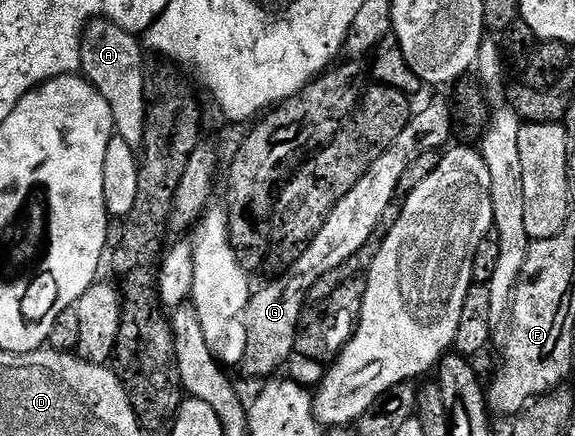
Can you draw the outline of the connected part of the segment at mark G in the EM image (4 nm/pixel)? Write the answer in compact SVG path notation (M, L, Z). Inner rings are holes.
M433 100L422 112L414 111L407 126L403 126L399 138L395 138L395 142L391 142L391 146L387 146L387 150L375 158L367 174L363 174L363 178L359 178L359 182L355 182L355 186L351 186L351 190L339 198L335 210L327 214L327 222L323 222L319 234L315 234L313 241L302 248L297 261L288 265L286 272L289 273L263 285L258 292L256 289L250 295L243 317L247 344L245 359L239 365L240 371L245 371L249 376L265 376L264 378L280 373L277 371L288 362L289 355L294 355L297 347L297 330L301 327L301 317L307 308L308 292L319 278L324 275L333 276L335 266L343 266L347 258L359 254L359 250L367 246L367 238L375 234L379 218L383 218L387 206L398 199L399 182L403 174L407 174L407 166L415 162L420 152L426 151L425 139L433 136L432 147L444 149L453 136L453 124L455 125L455 112L450 101L448 104L445 100Z

